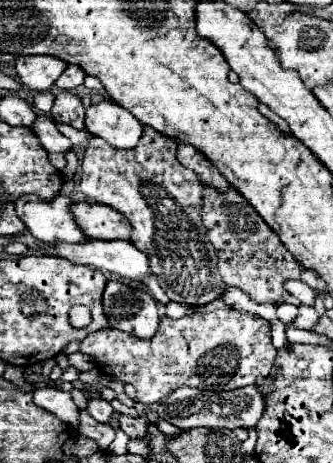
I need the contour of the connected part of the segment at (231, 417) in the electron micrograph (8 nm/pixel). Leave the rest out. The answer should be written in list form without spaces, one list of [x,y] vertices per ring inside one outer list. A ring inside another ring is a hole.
[[[256,385],[242,387],[238,391],[226,391],[226,393],[182,387],[182,389],[176,389],[176,393],[172,393],[168,399],[164,399],[164,403],[160,403],[160,417],[184,431],[194,429],[194,427],[210,427],[210,429],[246,427],[250,429],[250,427],[256,427],[258,419],[266,411],[266,401],[268,401],[266,395]]]

